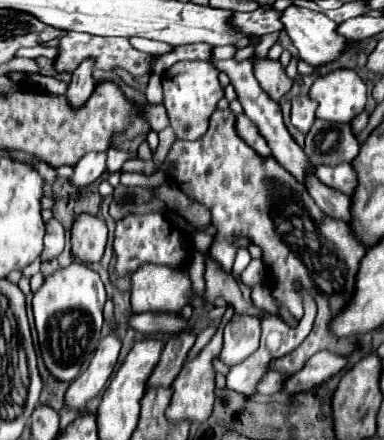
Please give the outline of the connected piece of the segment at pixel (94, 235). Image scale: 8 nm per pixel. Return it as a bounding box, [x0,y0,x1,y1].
[72,215,106,263]

